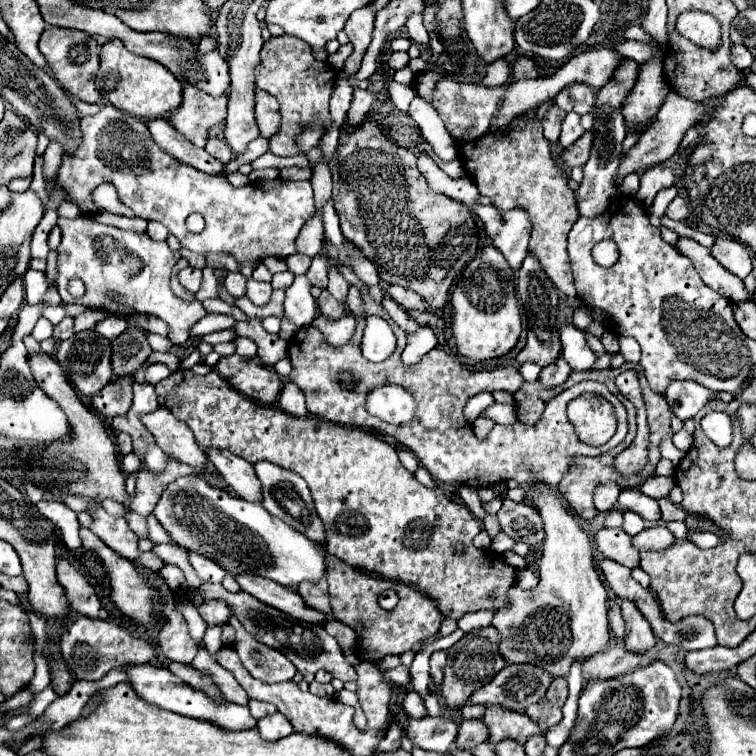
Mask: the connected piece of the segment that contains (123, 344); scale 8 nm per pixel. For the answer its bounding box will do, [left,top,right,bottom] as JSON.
[112,330,152,376]

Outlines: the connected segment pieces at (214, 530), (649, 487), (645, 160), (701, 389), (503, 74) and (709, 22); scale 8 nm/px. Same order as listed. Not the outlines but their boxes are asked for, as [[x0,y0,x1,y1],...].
[[154,476,326,588],[640,476,674,498],[614,92,708,184],[664,380,732,422],[482,58,510,88],[676,12,720,50]]

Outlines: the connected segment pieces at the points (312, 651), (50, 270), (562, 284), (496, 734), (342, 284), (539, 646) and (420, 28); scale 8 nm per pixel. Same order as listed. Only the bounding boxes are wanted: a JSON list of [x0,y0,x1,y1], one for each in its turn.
[[200,582,356,682],[46,250,56,286],[458,120,578,298],[482,706,540,744],[328,266,350,300],[492,484,610,678],[406,14,430,50]]

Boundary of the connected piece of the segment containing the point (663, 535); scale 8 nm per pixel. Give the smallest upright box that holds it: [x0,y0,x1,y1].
[632,524,676,552]

